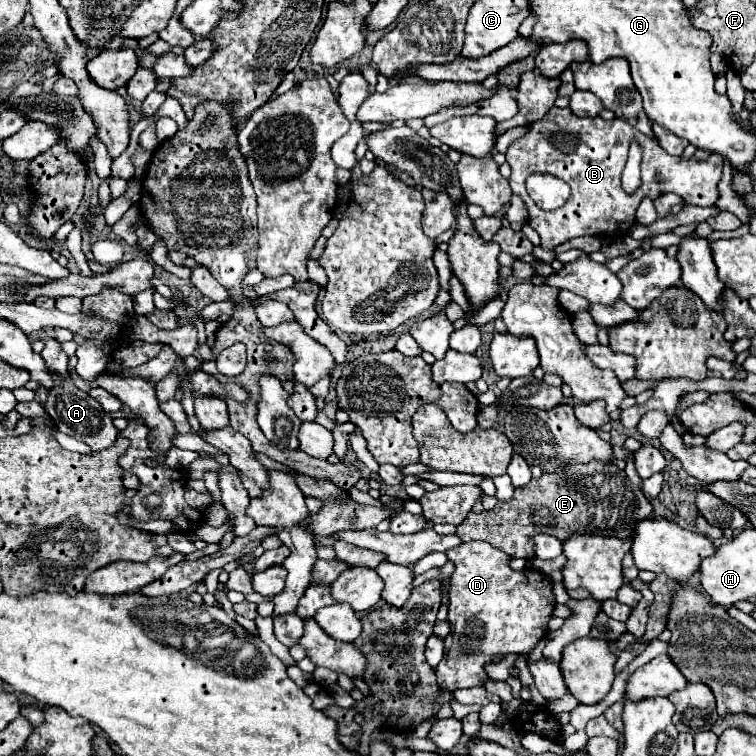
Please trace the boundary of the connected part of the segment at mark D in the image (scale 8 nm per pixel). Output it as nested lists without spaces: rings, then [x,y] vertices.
[[[468,541],[452,551],[446,551],[448,561],[454,563],[454,573],[450,577],[450,605],[448,623],[450,635],[444,639],[444,659],[436,667],[436,681],[440,691],[452,691],[460,687],[474,687],[488,681],[484,673],[484,663],[492,663],[496,653],[532,653],[536,643],[548,633],[548,619],[552,617],[556,599],[552,591],[552,581],[536,569],[510,569],[510,557],[494,549],[484,541]]]

